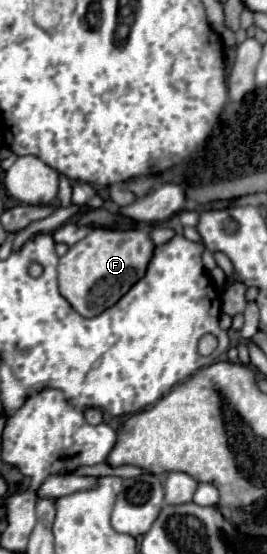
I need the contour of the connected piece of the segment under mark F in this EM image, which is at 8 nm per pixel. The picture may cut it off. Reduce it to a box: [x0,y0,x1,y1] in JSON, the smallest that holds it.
[58,228,154,316]

